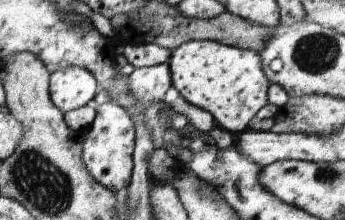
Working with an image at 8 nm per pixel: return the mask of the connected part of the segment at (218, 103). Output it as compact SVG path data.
M195 39L171 52L168 63L172 86L179 94L190 104L210 112L215 126L229 131L235 137L249 128L251 118L270 102L270 79L263 68L260 54L251 49Z

